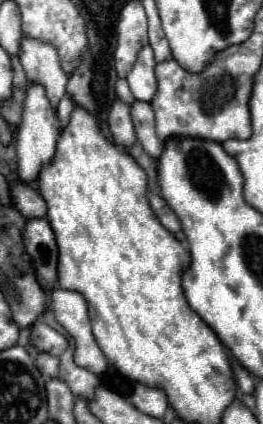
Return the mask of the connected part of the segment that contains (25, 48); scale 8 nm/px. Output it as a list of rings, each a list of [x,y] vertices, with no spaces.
[[[24,35],[20,41],[18,57],[28,79],[42,81],[42,85],[46,85],[50,103],[56,107],[60,97],[66,93],[66,81],[68,81],[68,75],[60,65],[58,49],[48,41]]]

